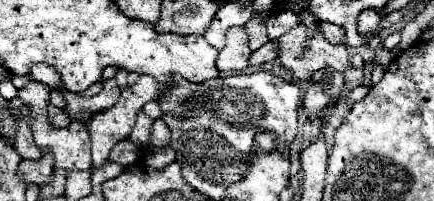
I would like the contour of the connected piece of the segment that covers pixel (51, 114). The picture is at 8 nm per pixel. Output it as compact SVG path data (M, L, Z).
M56 106L48 108L48 118L50 118L52 126L56 126L56 128L66 128L66 126L72 124L72 120L60 108L56 108Z

